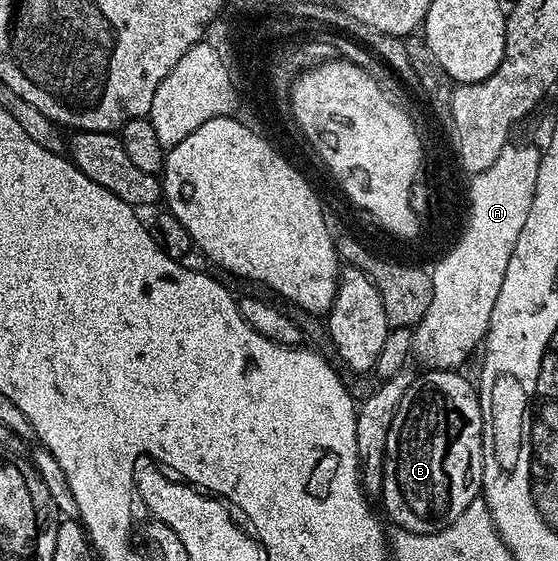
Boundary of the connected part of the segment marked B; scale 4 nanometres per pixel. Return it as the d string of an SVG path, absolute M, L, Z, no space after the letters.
M452 369L449 371L428 370L427 375L420 374L415 382L405 393L405 397L401 397L397 413L391 422L389 429L389 441L387 442L387 452L385 453L385 461L383 462L383 494L381 502L387 510L386 518L392 519L392 524L395 527L403 527L406 531L412 531L418 535L428 535L434 531L445 529L453 521L457 521L457 517L461 517L461 513L465 513L465 509L469 509L469 505L474 499L480 498L483 490L483 425L485 422L485 407L481 402L480 392L475 391L475 387L463 375L458 375L458 370Z

